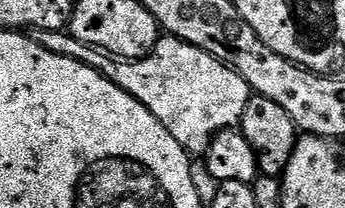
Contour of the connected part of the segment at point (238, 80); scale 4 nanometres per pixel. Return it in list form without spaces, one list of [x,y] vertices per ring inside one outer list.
[[[43,31],[42,44],[46,51],[72,57],[94,67],[122,91],[138,99],[160,120],[162,127],[178,139],[190,155],[203,155],[215,133],[239,126],[250,96],[248,85],[229,65],[223,65],[206,51],[187,45],[176,37],[161,36],[152,52],[139,61],[122,61],[74,39],[67,31]]]

